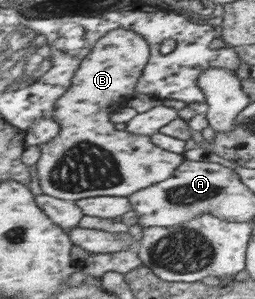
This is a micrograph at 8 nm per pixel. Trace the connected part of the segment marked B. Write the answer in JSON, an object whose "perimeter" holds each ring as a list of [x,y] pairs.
{"perimeter":[[[128,29],[113,30],[97,41],[87,55],[77,74],[73,77],[69,90],[58,100],[53,118],[61,125],[57,138],[40,145],[41,155],[35,164],[39,185],[43,193],[55,198],[77,201],[96,196],[128,196],[135,192],[163,182],[184,162],[181,153],[171,152],[153,143],[151,136],[117,130],[111,122],[110,114],[117,108],[126,106],[129,98],[136,92],[136,86],[149,64],[151,50],[149,42],[135,31]]]}

